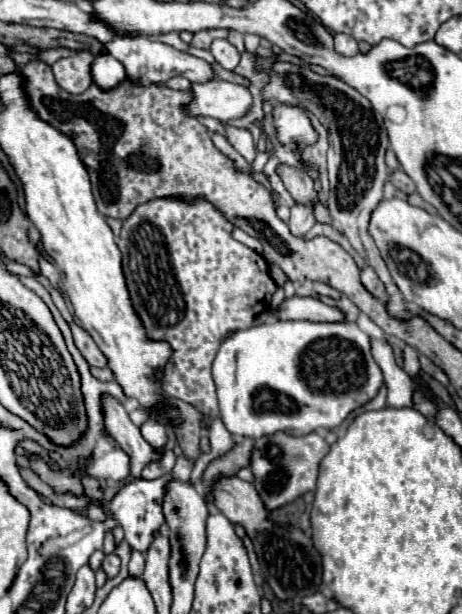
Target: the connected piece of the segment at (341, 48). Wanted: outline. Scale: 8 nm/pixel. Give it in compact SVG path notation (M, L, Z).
M337 33L335 35L335 51L343 57L353 57L359 53L359 47L357 47L357 41L345 33Z

